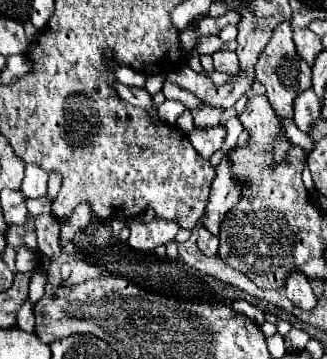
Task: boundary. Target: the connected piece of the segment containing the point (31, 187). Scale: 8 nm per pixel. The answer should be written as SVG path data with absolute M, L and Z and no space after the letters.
M26 165L26 175L22 179L20 191L30 199L46 197L48 191L48 173L38 165Z

